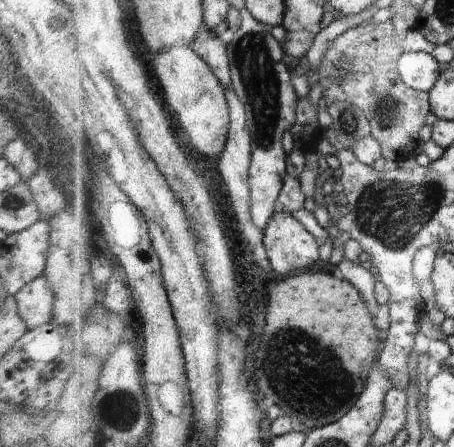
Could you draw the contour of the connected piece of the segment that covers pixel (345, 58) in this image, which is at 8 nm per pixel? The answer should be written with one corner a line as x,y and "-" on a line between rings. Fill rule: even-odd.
392,20
377,25
368,22
350,28
331,43
319,74
310,70
306,57
298,61
299,69
294,69
293,75
307,77
309,88
314,87
320,79
326,86
322,90
322,97
326,98
327,108
338,101
346,101
363,109
372,122
373,136
383,147
383,157
404,163
416,156
422,139
420,131
430,111
433,111
431,92
410,87
400,73
399,61
406,52

